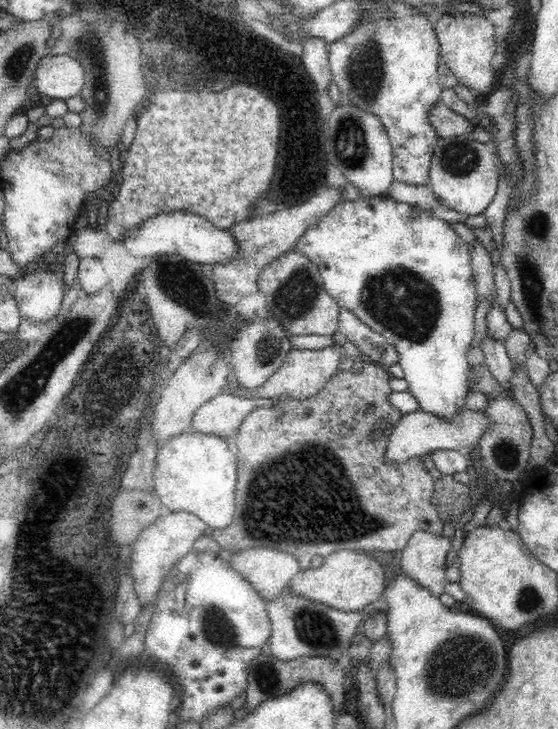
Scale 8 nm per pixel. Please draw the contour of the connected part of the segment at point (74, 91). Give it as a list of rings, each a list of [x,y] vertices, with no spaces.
[[[63,55],[43,57],[37,67],[33,84],[38,92],[56,100],[66,101],[76,96],[86,86],[86,71],[78,60]]]

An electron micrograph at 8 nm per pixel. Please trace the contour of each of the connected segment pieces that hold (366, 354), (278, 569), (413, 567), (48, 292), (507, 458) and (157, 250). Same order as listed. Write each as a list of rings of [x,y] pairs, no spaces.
[[[339,308],[339,320],[338,331],[360,350],[365,360],[372,361],[386,370],[400,364],[394,345],[366,326],[351,310]]]
[[[264,548],[244,550],[231,559],[231,568],[254,587],[265,603],[274,602],[300,572],[292,556]]]
[[[416,532],[401,552],[403,576],[414,579],[418,587],[440,598],[448,584],[445,578],[445,557],[450,548],[451,542],[446,536]]]
[[[55,267],[52,273],[29,274],[15,282],[12,295],[20,313],[20,320],[43,323],[55,318],[63,298],[62,274],[63,270],[59,272]]]
[[[514,397],[512,399],[490,399],[485,413],[493,420],[493,425],[476,444],[483,456],[483,462],[488,469],[492,470],[496,478],[510,482],[515,481],[522,476],[522,472],[525,472],[526,465],[530,460],[533,430],[528,422],[528,417]]]
[[[162,213],[149,218],[139,229],[132,231],[124,240],[124,246],[132,250],[132,256],[158,256],[158,254],[178,254],[190,262],[225,265],[237,257],[239,244],[229,229],[215,227],[208,219],[192,213]]]

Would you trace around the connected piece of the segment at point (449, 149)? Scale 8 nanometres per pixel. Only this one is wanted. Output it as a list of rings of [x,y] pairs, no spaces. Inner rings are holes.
[[[471,136],[440,137],[434,147],[428,185],[434,196],[451,211],[466,217],[478,216],[485,215],[493,202],[498,175],[496,155],[490,153],[484,144]]]

